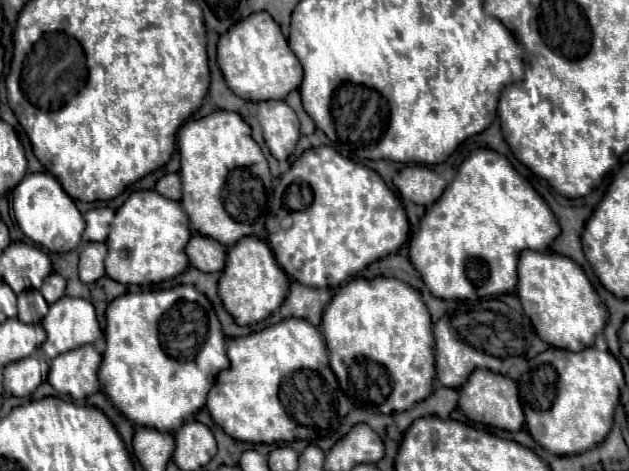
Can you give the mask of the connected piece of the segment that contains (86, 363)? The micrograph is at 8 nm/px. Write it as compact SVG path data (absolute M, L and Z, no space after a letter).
M84 345L52 359L48 383L62 395L86 399L100 389L98 365L102 357L94 345Z

